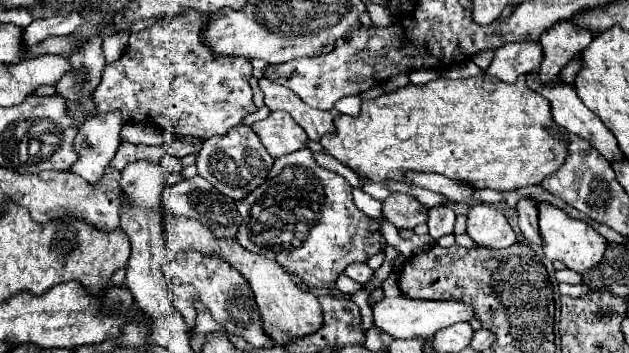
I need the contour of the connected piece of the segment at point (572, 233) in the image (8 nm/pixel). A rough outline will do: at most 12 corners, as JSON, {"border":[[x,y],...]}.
{"border":[[540,203],[544,255],[580,275],[608,241],[590,223]]}

